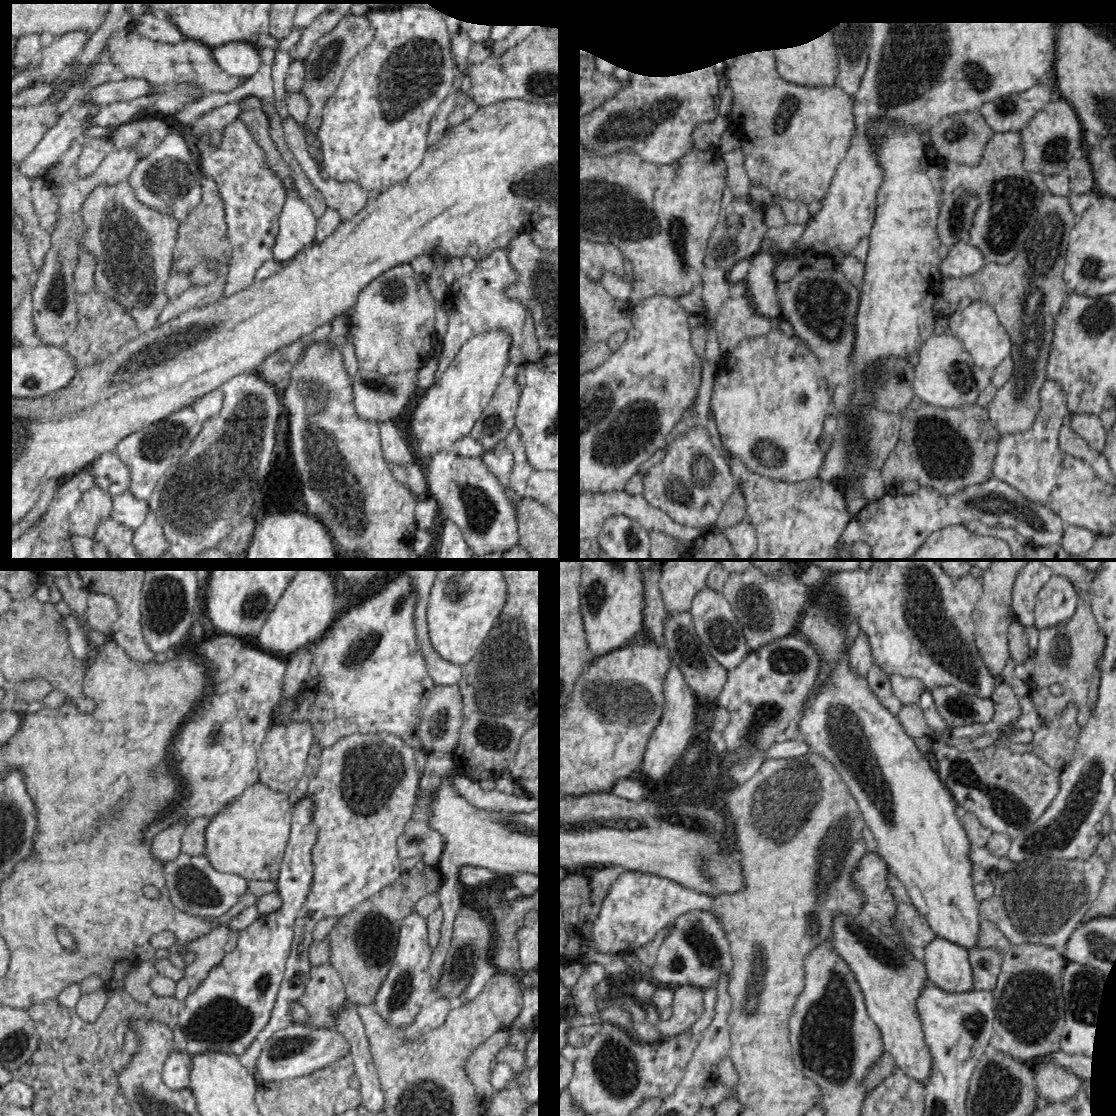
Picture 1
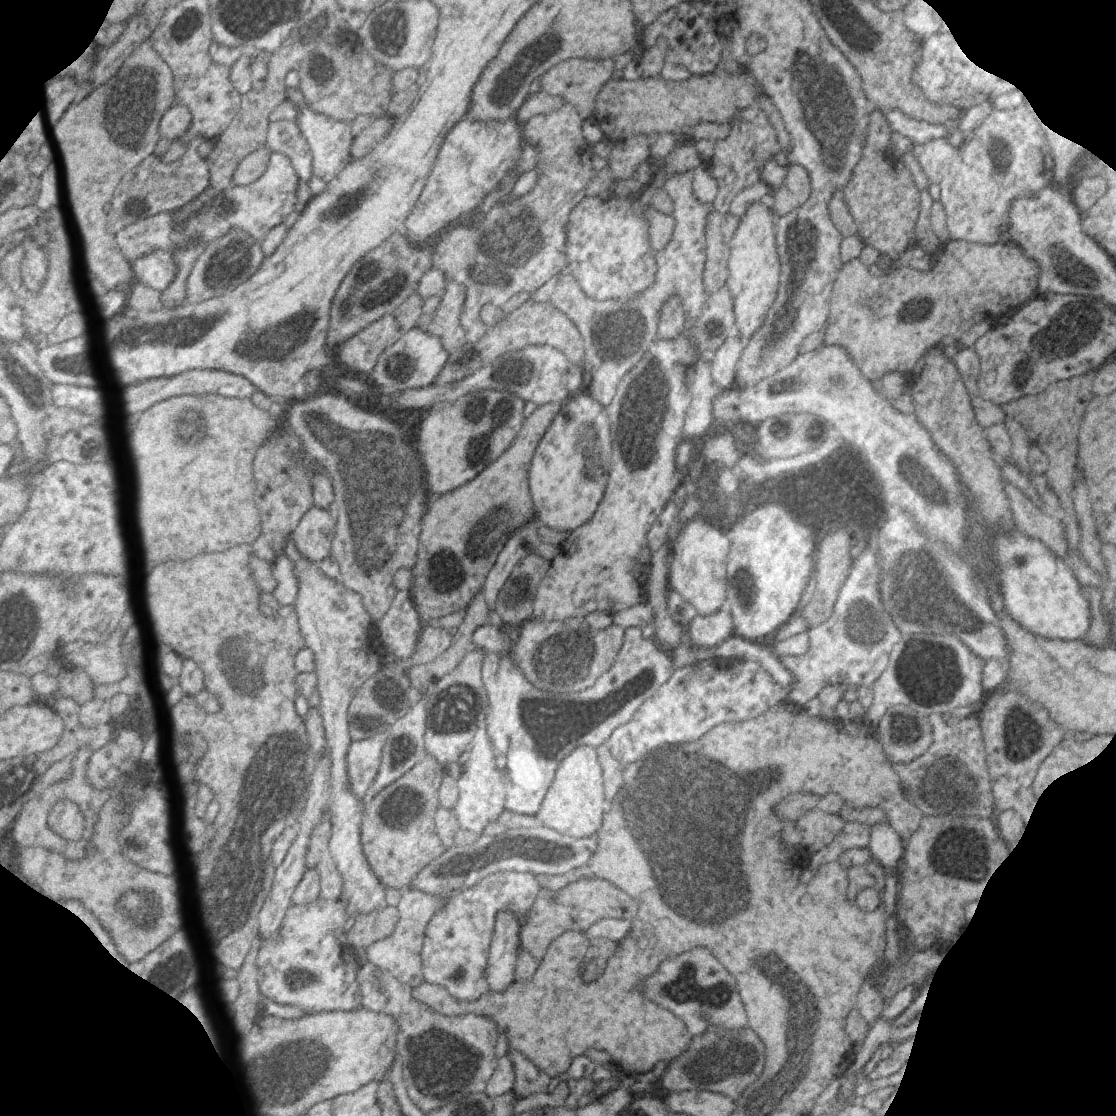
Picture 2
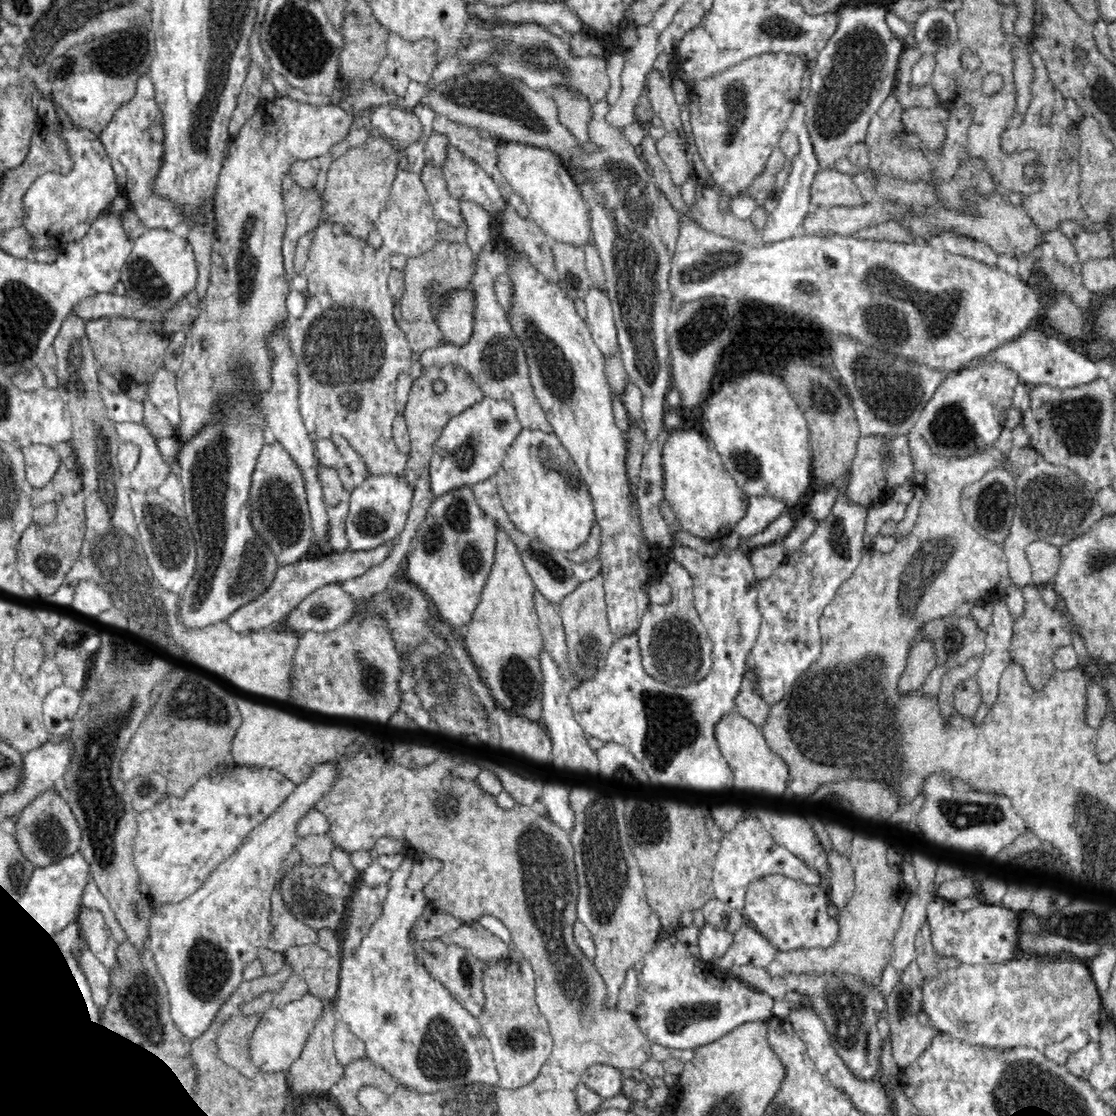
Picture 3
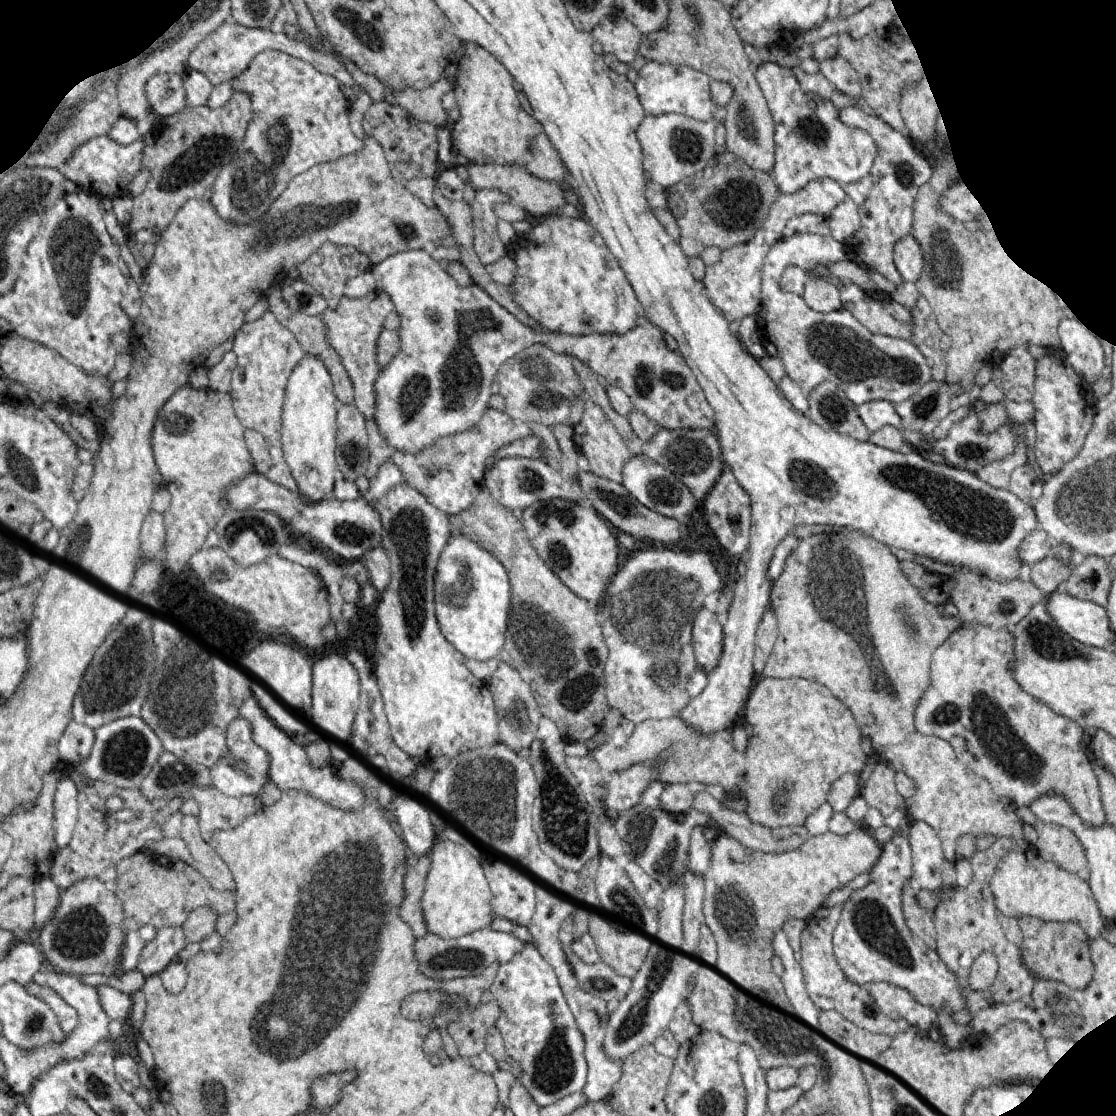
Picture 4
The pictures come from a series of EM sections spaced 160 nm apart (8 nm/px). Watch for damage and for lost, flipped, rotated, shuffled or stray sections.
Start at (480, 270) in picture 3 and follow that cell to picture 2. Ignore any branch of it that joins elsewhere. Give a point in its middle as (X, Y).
(616, 334)

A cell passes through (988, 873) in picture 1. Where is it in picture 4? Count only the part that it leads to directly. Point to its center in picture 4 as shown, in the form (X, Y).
(1087, 505)

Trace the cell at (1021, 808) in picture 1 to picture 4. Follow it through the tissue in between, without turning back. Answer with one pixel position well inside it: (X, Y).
(966, 447)

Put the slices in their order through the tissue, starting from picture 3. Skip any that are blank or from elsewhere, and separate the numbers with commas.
3, 2, 4, 1

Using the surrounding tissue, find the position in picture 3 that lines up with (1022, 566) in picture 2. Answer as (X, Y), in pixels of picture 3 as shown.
(970, 292)

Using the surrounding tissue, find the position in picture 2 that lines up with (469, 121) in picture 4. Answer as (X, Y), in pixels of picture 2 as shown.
(612, 14)

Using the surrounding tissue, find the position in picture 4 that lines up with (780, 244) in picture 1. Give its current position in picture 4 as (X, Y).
(457, 148)

